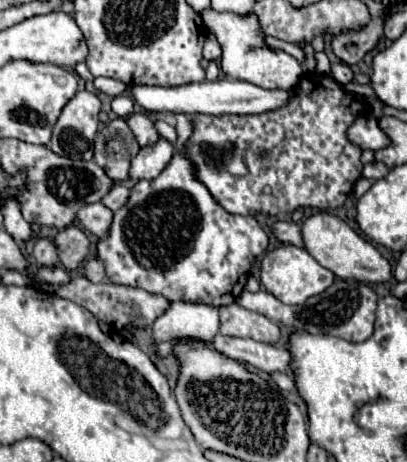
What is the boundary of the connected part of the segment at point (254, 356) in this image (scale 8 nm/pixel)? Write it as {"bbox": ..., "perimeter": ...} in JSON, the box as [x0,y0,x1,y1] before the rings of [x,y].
{"bbox":[183,334,289,372],"perimeter":[[[217,334],[213,340],[183,338],[187,342],[207,342],[213,350],[225,354],[233,360],[243,360],[263,372],[289,372],[289,350],[273,344],[257,342],[251,338],[233,338]]]}

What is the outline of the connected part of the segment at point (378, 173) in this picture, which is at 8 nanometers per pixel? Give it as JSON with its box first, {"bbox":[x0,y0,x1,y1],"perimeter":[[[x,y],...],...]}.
{"bbox":[363,162,389,180],"perimeter":[[[371,162],[363,166],[363,176],[369,180],[379,180],[389,172],[389,168],[383,162]]]}

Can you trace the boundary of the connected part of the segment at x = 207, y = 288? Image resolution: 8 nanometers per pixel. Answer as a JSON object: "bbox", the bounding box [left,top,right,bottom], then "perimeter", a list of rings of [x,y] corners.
{"bbox":[97,114,269,306],"perimeter":[[[175,114],[177,118],[177,134],[179,134],[179,140],[177,140],[177,150],[175,150],[175,156],[171,160],[171,164],[155,178],[155,180],[139,180],[133,188],[131,188],[131,196],[127,200],[127,204],[123,208],[119,208],[113,216],[113,222],[111,222],[111,228],[109,228],[109,234],[105,238],[101,238],[97,242],[97,254],[99,258],[105,262],[105,270],[107,270],[107,278],[113,282],[113,284],[125,284],[125,286],[137,286],[141,290],[147,290],[151,294],[161,294],[163,298],[167,298],[169,302],[201,302],[201,304],[209,304],[209,306],[225,306],[225,304],[231,304],[237,300],[237,296],[243,292],[245,288],[245,282],[247,282],[247,274],[249,274],[249,264],[255,256],[259,254],[265,254],[267,246],[269,246],[269,236],[267,232],[259,226],[259,222],[255,220],[255,216],[239,216],[239,214],[231,214],[227,212],[213,196],[211,192],[207,190],[207,186],[197,178],[197,170],[195,170],[195,164],[193,160],[189,158],[189,154],[185,152],[185,144],[189,142],[191,134],[193,134],[193,122],[187,114]]]}

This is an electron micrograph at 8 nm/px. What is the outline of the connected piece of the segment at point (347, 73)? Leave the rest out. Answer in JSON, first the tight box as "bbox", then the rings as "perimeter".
{"bbox":[331,62,353,84],"perimeter":[[[341,62],[331,66],[331,74],[333,74],[333,78],[335,78],[339,84],[347,84],[347,82],[351,82],[351,78],[353,78],[351,68],[349,68],[347,64],[341,64]]]}

